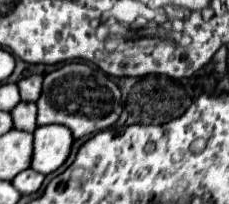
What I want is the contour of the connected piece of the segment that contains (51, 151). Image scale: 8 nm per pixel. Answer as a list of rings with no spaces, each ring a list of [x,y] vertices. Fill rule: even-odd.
[[[44,125],[34,131],[34,153],[32,153],[32,169],[38,173],[56,171],[66,157],[70,155],[72,145],[70,129],[62,125]]]

